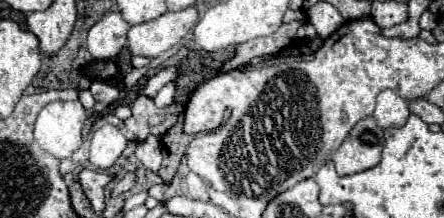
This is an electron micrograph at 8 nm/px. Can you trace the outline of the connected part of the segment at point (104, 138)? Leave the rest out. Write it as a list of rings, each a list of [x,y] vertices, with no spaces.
[[[103,125],[91,137],[89,161],[97,169],[109,169],[119,159],[125,147],[127,147],[125,135],[115,125]]]

